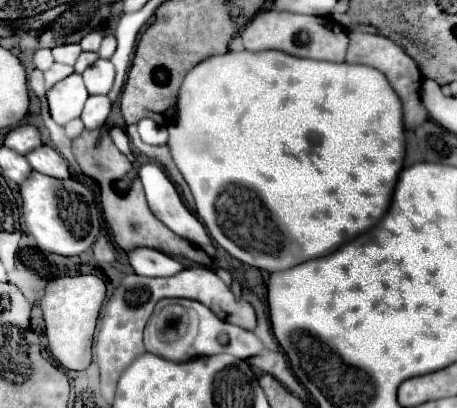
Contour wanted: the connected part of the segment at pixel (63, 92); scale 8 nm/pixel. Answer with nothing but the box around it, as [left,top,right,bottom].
[47,74,87,126]

